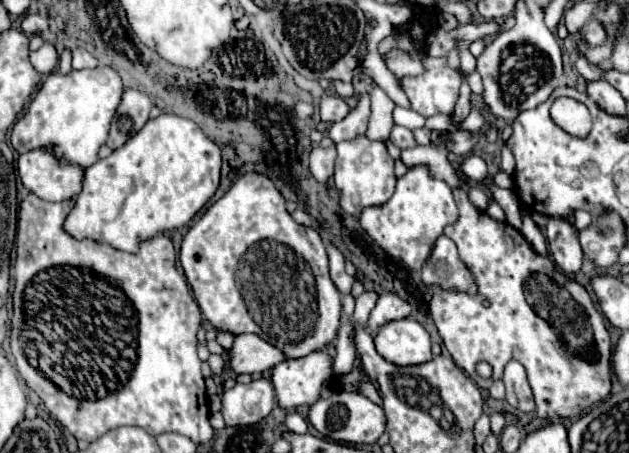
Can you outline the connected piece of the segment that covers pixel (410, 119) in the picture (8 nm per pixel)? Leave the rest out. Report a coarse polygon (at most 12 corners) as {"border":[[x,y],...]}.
{"border":[[399,107],[393,111],[395,125],[407,129],[423,127],[419,113]]}

